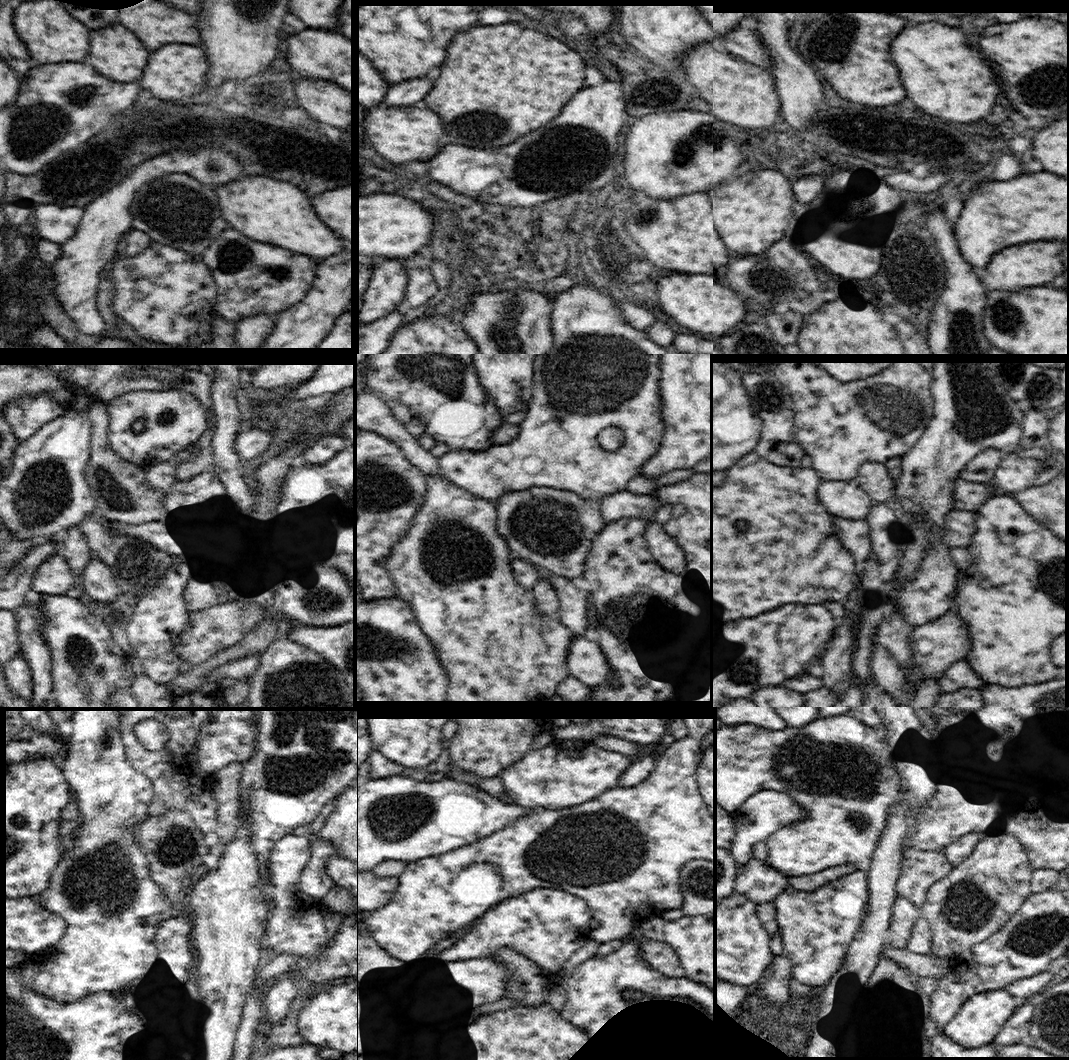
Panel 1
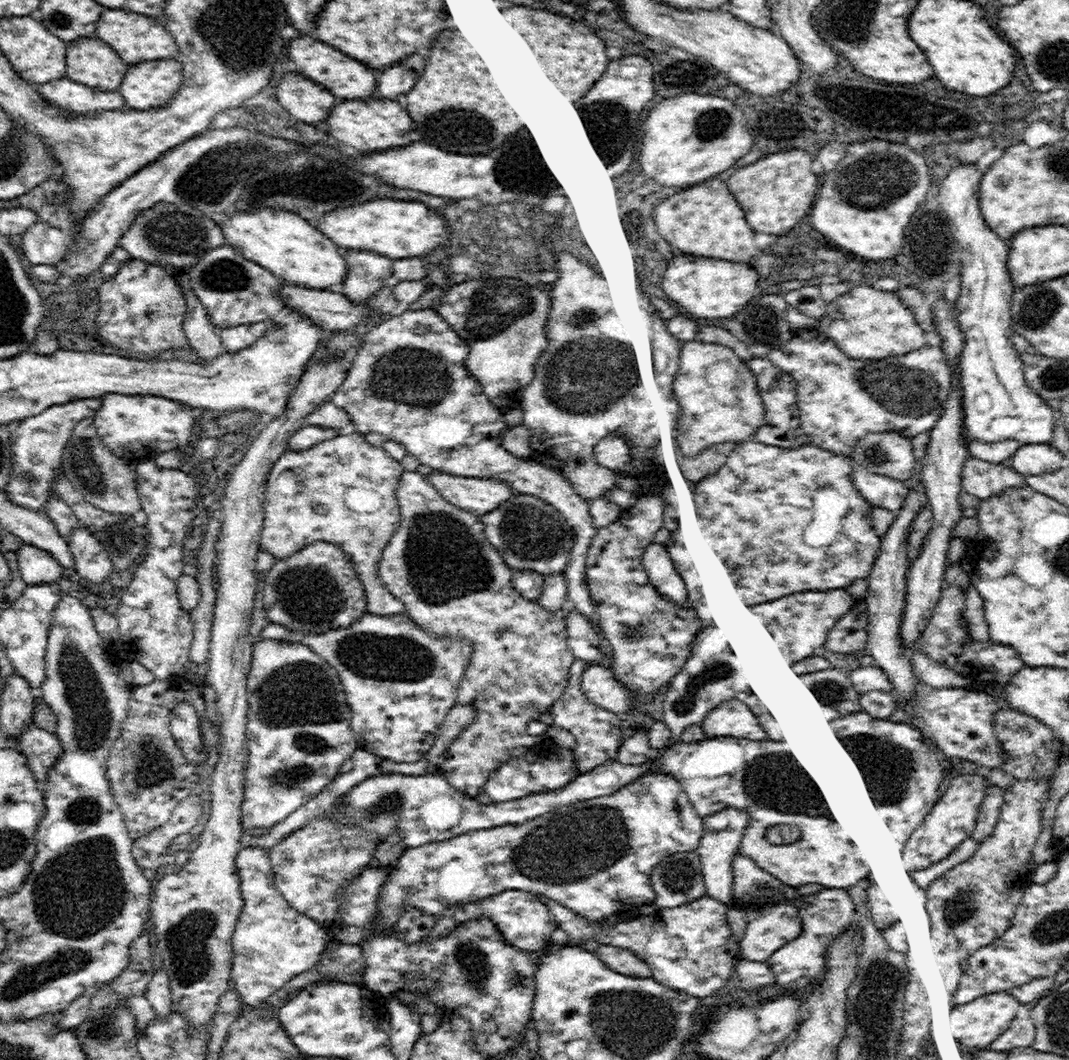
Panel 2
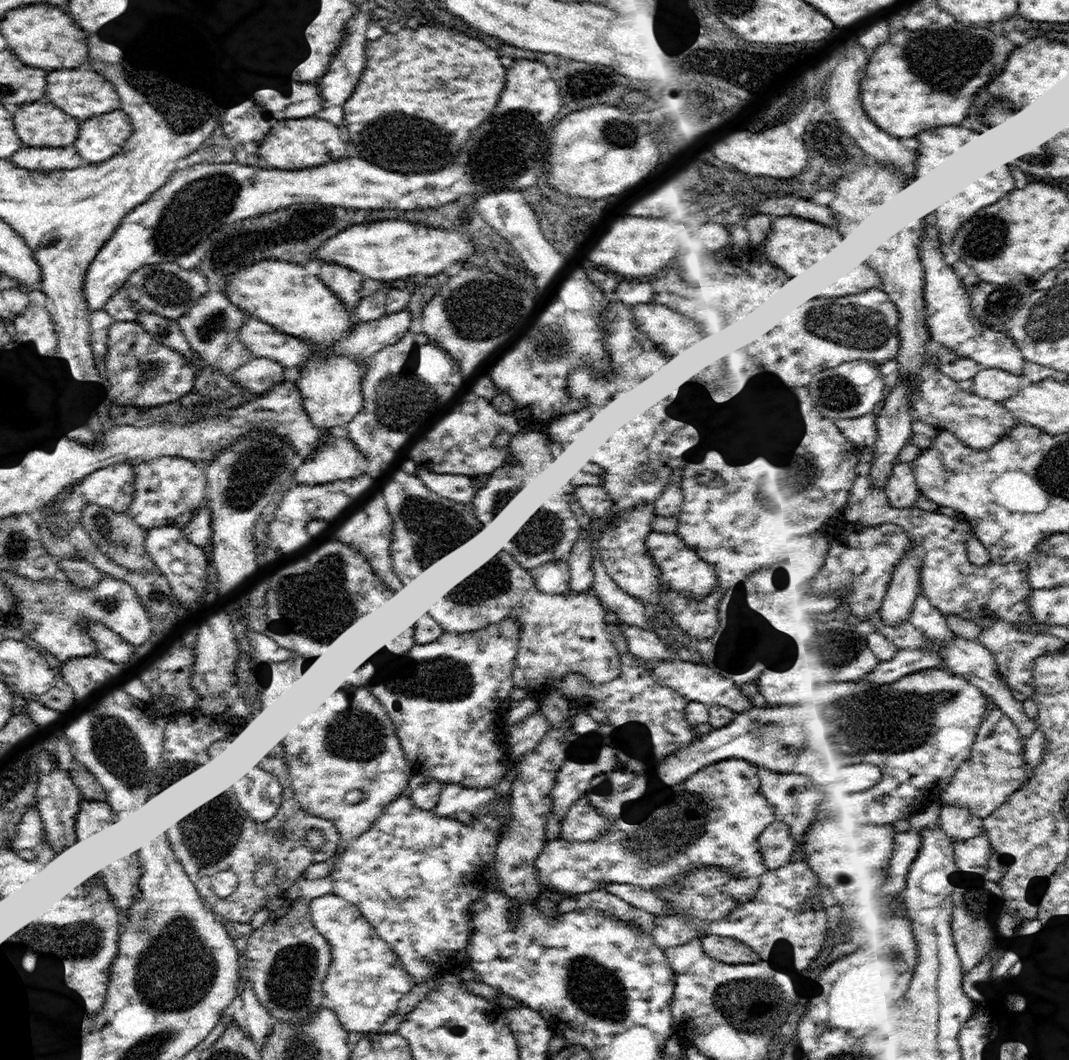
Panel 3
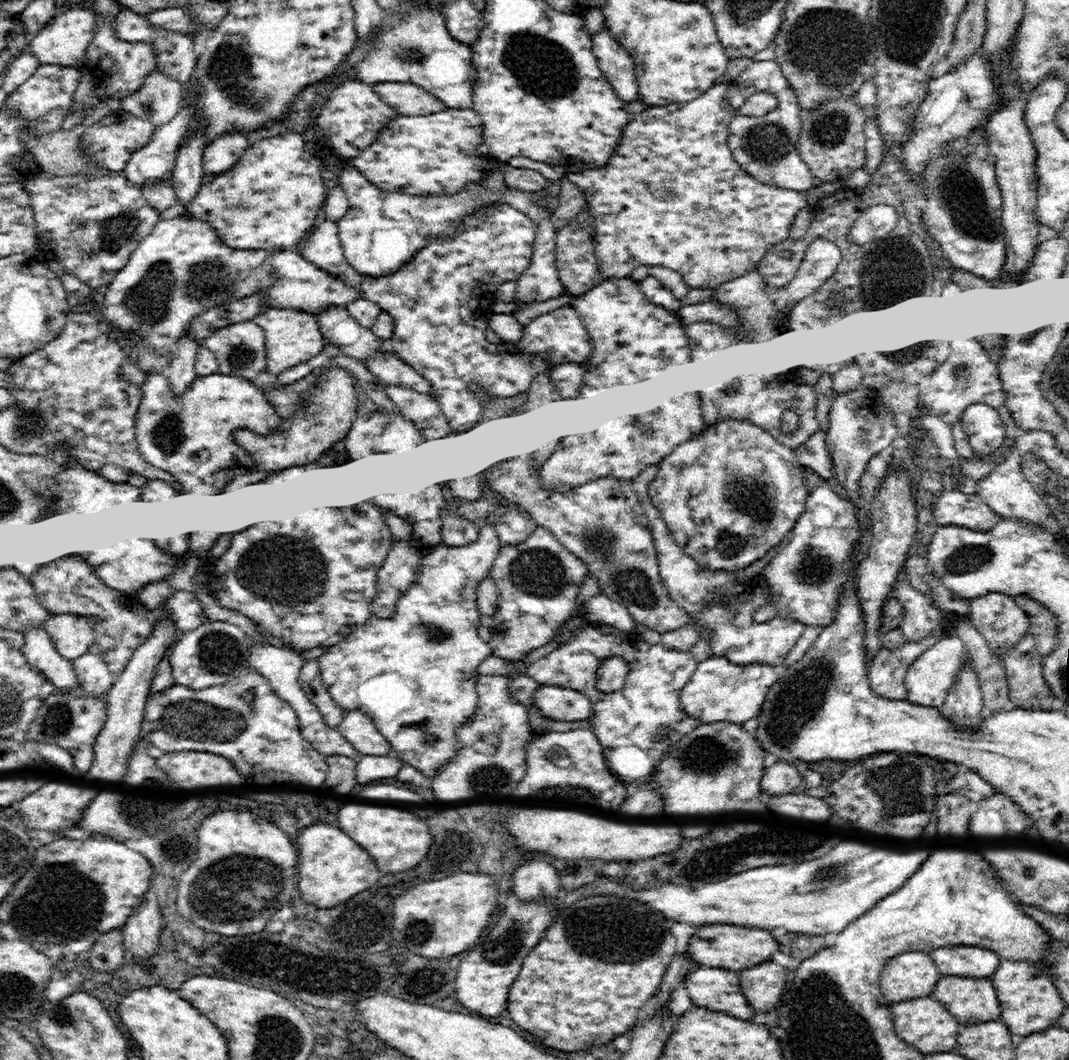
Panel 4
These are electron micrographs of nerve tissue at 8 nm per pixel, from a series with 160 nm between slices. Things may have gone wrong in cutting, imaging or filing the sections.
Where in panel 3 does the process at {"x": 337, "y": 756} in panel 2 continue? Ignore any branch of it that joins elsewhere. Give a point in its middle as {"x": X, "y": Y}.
{"x": 346, "y": 759}

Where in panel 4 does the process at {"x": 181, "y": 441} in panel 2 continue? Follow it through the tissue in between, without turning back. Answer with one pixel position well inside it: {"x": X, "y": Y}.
{"x": 886, "y": 670}

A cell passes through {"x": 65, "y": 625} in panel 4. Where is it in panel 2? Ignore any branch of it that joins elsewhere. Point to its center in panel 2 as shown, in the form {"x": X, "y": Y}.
{"x": 1031, "y": 459}

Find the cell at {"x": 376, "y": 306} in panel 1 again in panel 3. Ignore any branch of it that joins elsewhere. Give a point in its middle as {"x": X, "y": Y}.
{"x": 345, "y": 282}

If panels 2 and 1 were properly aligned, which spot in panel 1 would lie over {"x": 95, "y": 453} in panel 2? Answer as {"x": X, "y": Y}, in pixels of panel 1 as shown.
{"x": 113, "y": 455}

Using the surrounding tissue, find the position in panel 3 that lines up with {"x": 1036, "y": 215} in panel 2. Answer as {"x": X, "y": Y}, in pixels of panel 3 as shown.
{"x": 931, "y": 112}

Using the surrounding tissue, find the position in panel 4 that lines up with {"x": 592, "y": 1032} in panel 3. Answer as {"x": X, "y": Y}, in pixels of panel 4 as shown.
{"x": 550, "y": 35}

